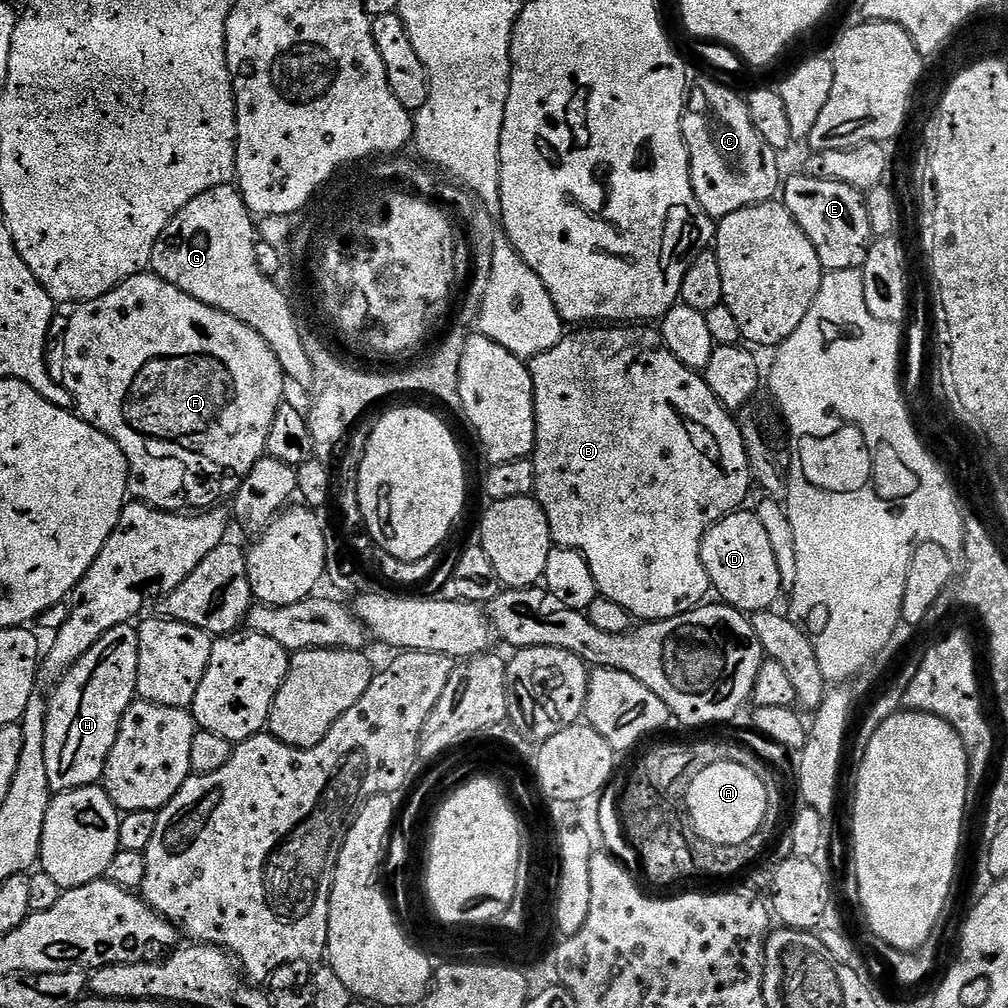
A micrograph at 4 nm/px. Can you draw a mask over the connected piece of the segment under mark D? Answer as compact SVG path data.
M744 511L724 516L704 536L702 566L706 566L708 583L723 603L745 614L767 612L777 607L776 599L782 593L778 562L774 562L770 538L762 522L758 522L755 511Z

